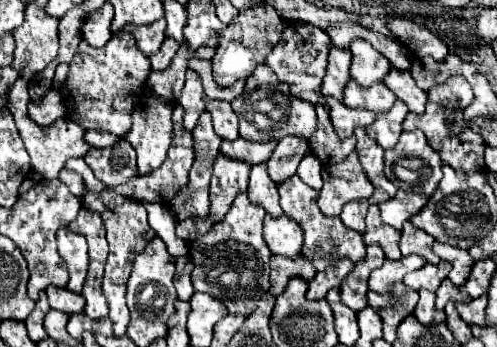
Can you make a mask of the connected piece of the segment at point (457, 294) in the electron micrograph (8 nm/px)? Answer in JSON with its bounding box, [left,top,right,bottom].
[436,278,470,310]

